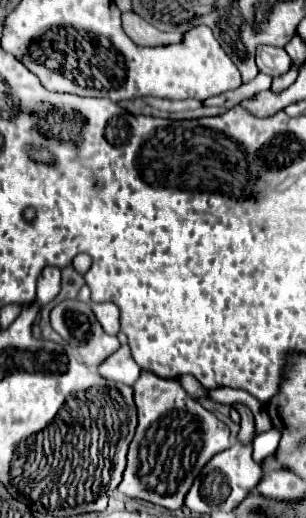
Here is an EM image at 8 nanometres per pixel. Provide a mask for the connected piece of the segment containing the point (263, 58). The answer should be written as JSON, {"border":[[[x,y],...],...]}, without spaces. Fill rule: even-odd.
{"border":[[[260,45],[260,47],[256,47],[256,65],[262,73],[276,77],[290,69],[290,57],[284,49]]]}

